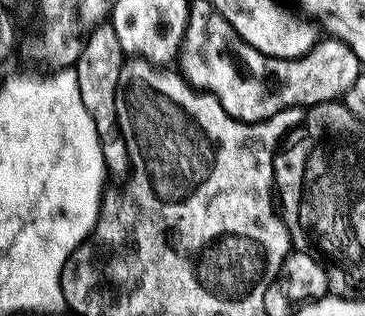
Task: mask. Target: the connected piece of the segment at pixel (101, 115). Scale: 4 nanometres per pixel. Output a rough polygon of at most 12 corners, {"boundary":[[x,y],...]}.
{"boundary":[[115,26],[86,34],[73,66],[93,115],[107,172],[125,177],[118,79],[125,54]]}

